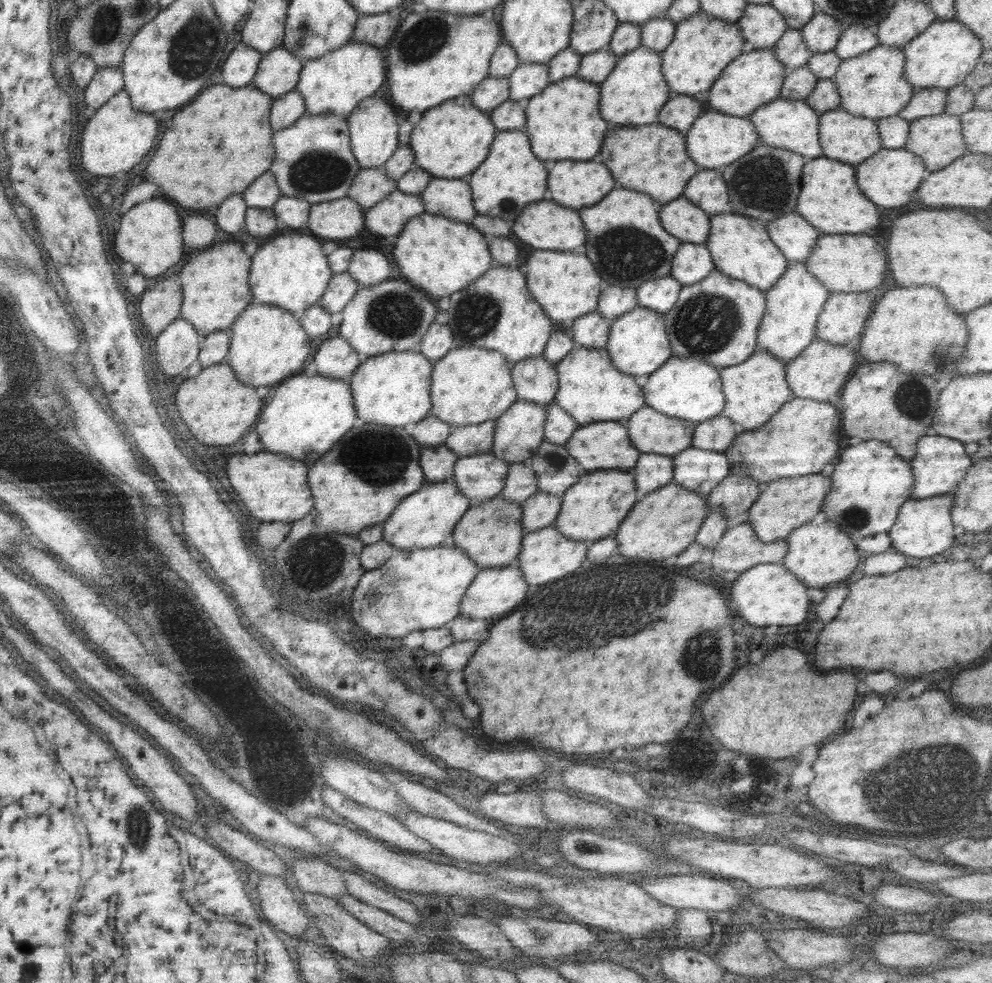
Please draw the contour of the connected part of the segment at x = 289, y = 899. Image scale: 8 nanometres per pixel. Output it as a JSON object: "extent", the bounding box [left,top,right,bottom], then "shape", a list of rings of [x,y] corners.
{"extent":[256,877,309,938],"shape":[[[261,877],[256,890],[258,890],[258,898],[260,898],[262,916],[266,916],[266,920],[282,932],[296,936],[296,938],[302,936],[309,925],[308,913],[294,899],[292,888],[286,884],[283,878]]]}

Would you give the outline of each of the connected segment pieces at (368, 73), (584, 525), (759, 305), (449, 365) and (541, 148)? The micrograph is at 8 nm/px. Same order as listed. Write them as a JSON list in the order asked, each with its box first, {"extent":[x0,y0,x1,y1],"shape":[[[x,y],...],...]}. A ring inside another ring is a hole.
[{"extent":[295,41,386,118],"shape":[[[349,41],[324,56],[305,61],[295,90],[302,95],[306,114],[336,115],[346,118],[361,100],[372,97],[386,78],[385,57],[378,47]]]},{"extent":[552,470,638,544],"shape":[[[629,470],[586,472],[561,497],[561,509],[552,526],[569,539],[589,544],[611,536],[638,501],[634,477]]]},{"extent":[664,269,766,369],"shape":[[[714,269],[696,284],[683,286],[676,304],[664,313],[674,357],[702,360],[724,369],[747,360],[757,348],[766,295],[749,284]]]},{"extent":[430,347,518,428],"shape":[[[455,347],[432,366],[430,416],[454,428],[495,422],[518,399],[510,376],[513,366],[499,352],[476,347]]]},{"extent":[523,77,608,162],"shape":[[[578,77],[551,82],[540,94],[524,102],[526,124],[523,128],[530,139],[534,156],[542,162],[554,160],[592,160],[602,146],[608,122],[599,111],[599,85]]]}]

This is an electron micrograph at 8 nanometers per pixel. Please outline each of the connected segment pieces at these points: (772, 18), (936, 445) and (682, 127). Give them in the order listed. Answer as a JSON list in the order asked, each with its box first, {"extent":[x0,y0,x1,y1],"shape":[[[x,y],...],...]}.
[{"extent":[736,3,789,49],"shape":[[[748,3],[742,18],[736,22],[745,42],[754,44],[756,49],[772,49],[789,29],[782,14],[772,7]]]},{"extent":[911,436,973,499],"shape":[[[924,436],[918,440],[916,456],[912,460],[914,484],[911,499],[930,499],[954,492],[966,476],[966,471],[973,465],[966,453],[965,443],[945,436]]]},{"extent":[657,95,702,133],"shape":[[[675,95],[661,108],[657,122],[686,133],[702,113],[702,104],[695,97]]]}]

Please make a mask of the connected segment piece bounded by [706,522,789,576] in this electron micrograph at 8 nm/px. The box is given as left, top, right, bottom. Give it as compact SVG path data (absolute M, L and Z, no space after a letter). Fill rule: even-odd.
M750 523L728 526L722 538L713 546L712 553L706 559L706 566L718 572L727 572L738 576L757 564L783 564L788 552L785 539L774 542L762 542L754 532Z

